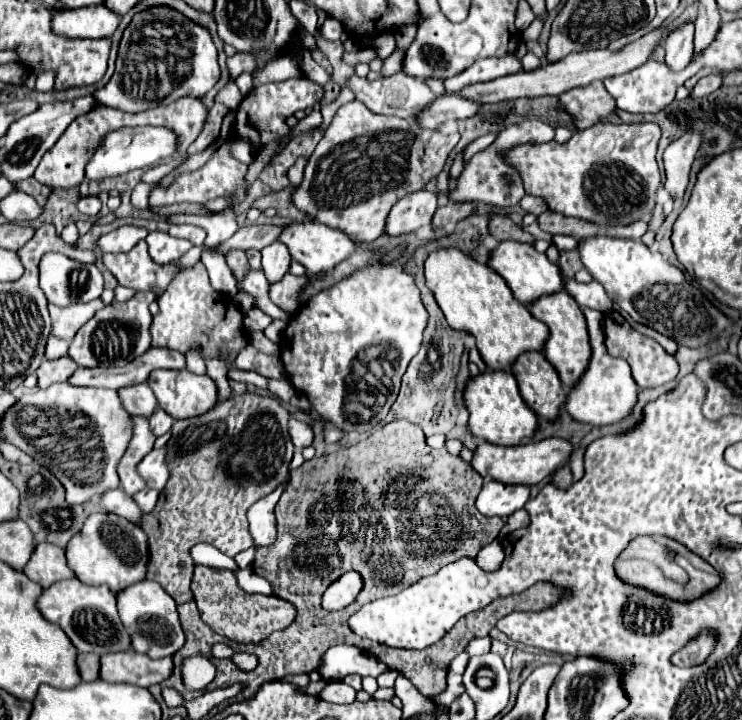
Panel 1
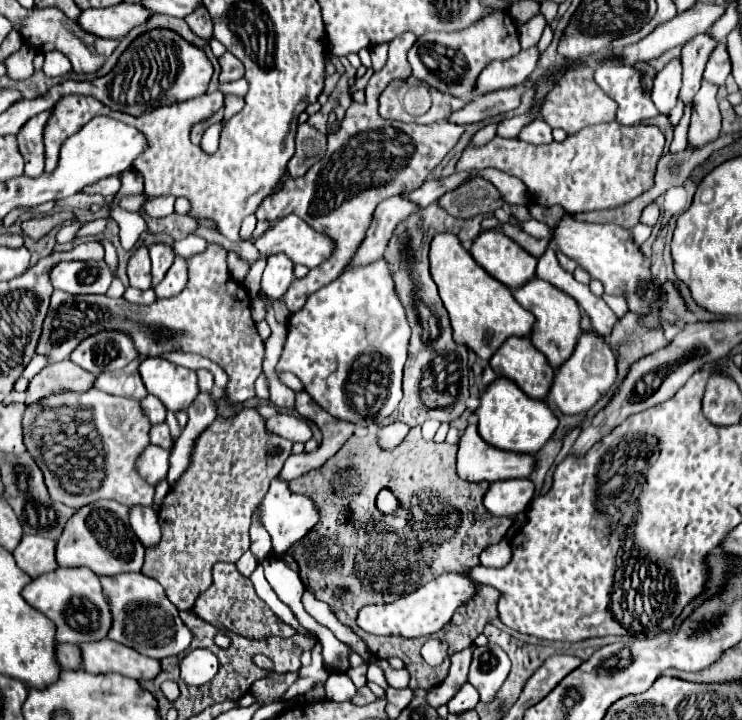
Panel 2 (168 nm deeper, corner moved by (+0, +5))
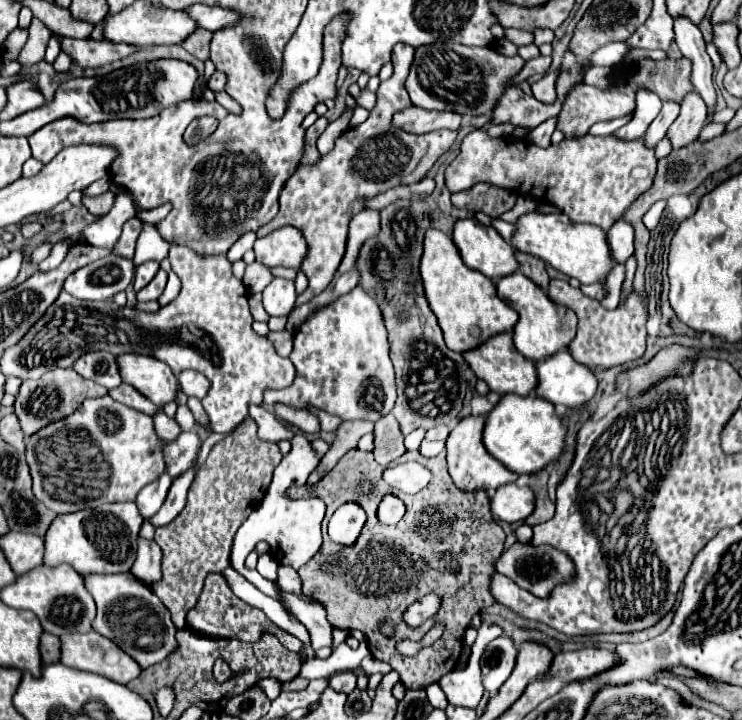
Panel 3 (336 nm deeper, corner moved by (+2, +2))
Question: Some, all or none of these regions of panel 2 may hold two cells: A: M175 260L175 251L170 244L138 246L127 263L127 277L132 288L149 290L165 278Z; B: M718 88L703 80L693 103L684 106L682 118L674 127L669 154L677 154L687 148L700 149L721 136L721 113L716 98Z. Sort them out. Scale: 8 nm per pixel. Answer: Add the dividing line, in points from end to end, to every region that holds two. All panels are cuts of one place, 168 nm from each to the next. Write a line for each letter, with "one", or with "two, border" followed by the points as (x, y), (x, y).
A: two, border (147, 248), (150, 261), (151, 286)
B: two, border (693, 103), (689, 126), (686, 132), (686, 145), (688, 147)

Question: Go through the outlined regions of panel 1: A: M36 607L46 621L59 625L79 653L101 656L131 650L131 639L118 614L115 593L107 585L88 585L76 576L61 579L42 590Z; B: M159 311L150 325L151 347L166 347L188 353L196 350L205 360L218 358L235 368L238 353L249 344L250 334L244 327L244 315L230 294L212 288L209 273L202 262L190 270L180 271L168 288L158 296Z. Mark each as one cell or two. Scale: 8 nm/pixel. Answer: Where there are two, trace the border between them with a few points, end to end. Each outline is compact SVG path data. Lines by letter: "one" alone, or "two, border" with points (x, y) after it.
A: one
B: one

